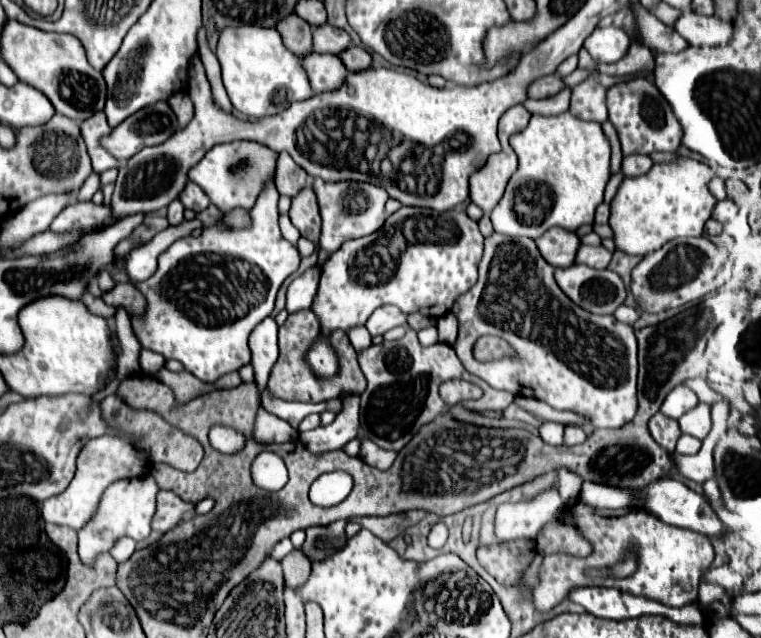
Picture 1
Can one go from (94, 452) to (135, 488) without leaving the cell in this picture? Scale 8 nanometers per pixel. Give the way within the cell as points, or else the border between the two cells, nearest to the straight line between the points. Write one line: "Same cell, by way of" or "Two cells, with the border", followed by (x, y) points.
Two cells, with the border (77, 531), (83, 528), (83, 525), (88, 520), (93, 518), (102, 492), (111, 483), (121, 479), (142, 477)

